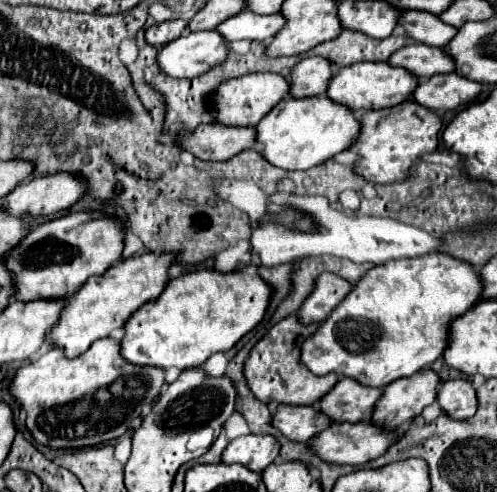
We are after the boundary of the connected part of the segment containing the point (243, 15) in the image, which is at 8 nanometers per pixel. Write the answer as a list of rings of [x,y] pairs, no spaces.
[[[247,9],[225,19],[217,25],[217,33],[225,41],[237,41],[237,39],[249,39],[249,41],[267,41],[273,39],[273,33],[281,29],[285,19],[281,19],[281,13],[273,15],[255,15]]]

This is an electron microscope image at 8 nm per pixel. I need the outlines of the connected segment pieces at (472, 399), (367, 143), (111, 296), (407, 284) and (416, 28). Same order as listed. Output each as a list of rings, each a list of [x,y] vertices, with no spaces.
[[[467,379],[445,381],[437,389],[437,403],[451,419],[469,419],[477,411],[477,395]]]
[[[403,101],[395,107],[365,111],[359,119],[361,129],[349,151],[359,155],[359,163],[355,165],[355,173],[371,183],[395,183],[403,181],[405,173],[415,165],[415,161],[437,149],[437,139],[441,131],[441,119],[415,101]]]
[[[143,253],[117,261],[103,275],[89,277],[75,295],[65,299],[59,321],[45,335],[45,341],[51,341],[53,347],[61,349],[67,359],[79,357],[93,341],[109,337],[115,329],[121,329],[127,317],[131,317],[133,311],[137,311],[145,301],[153,301],[161,295],[163,287],[167,285],[167,269],[171,263],[173,257],[169,255],[157,257],[153,253]]]
[[[447,253],[405,257],[375,265],[365,273],[365,279],[361,277],[361,281],[353,285],[349,295],[317,327],[317,331],[303,341],[301,363],[315,375],[337,373],[351,377],[365,387],[387,387],[395,379],[411,377],[441,357],[449,339],[451,319],[475,305],[479,301],[477,293],[481,293],[481,281],[477,281],[473,265],[465,265]]]
[[[403,11],[399,17],[399,27],[405,31],[409,39],[415,39],[419,43],[431,45],[431,47],[441,47],[457,29],[451,25],[445,25],[437,15],[431,13],[413,13],[413,11]]]

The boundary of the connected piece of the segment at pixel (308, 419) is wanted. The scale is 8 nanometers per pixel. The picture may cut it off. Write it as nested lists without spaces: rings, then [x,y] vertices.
[[[279,405],[271,419],[271,425],[279,429],[287,439],[305,443],[305,435],[313,437],[313,433],[329,427],[329,421],[325,421],[325,417],[321,417],[321,413],[317,413],[317,409],[311,405]]]

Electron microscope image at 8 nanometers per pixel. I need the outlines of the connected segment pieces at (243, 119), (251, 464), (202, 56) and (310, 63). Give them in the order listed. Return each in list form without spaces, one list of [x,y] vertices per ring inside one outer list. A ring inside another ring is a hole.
[[[251,73],[251,75],[237,77],[237,79],[221,83],[215,89],[215,93],[209,97],[209,107],[211,107],[211,115],[221,125],[253,127],[283,97],[285,97],[285,77],[281,77],[277,73]]]
[[[245,435],[227,445],[227,449],[221,455],[221,461],[241,463],[247,469],[255,473],[263,473],[269,463],[273,463],[279,457],[279,445],[275,437],[257,437],[257,435]]]
[[[197,31],[181,35],[157,53],[159,69],[175,79],[199,77],[213,65],[225,61],[227,43],[213,31]]]
[[[307,57],[299,61],[289,73],[289,95],[291,97],[311,97],[325,93],[325,85],[329,83],[331,65],[323,57]]]

